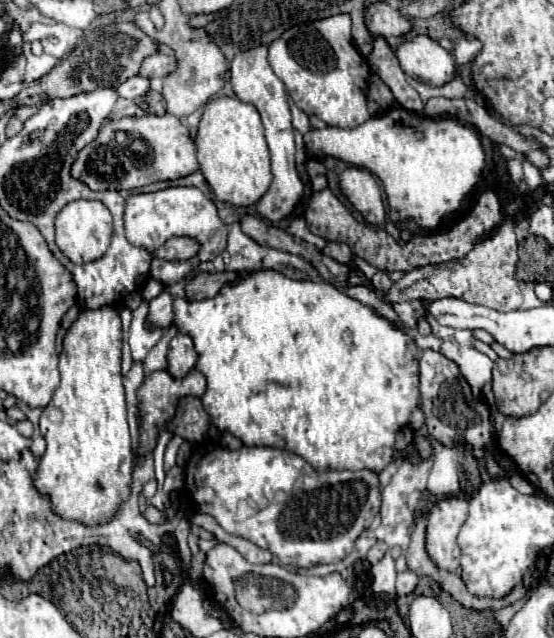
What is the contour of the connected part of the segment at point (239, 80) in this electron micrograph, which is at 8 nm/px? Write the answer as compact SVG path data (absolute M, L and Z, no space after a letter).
M258 45L248 51L236 53L232 63L230 63L230 83L236 93L236 97L244 103L252 103L264 123L266 129L266 143L270 149L270 161L272 161L272 185L270 189L262 195L262 199L256 203L256 211L260 217L278 223L286 215L292 213L294 205L304 193L304 185L296 173L294 165L294 129L292 129L292 115L290 115L290 105L288 105L288 95L284 83L274 75L268 63L268 47Z

